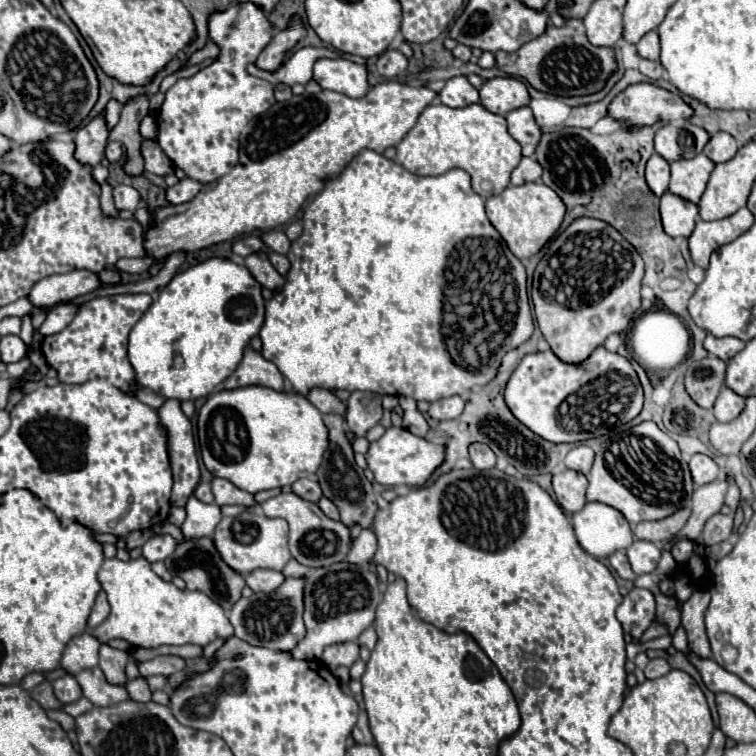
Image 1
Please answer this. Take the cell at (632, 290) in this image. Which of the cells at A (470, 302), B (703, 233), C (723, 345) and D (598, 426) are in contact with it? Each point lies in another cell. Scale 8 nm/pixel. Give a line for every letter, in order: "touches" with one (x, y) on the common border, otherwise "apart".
A: touches (535, 322)
B: apart
C: apart
D: touches (574, 363)

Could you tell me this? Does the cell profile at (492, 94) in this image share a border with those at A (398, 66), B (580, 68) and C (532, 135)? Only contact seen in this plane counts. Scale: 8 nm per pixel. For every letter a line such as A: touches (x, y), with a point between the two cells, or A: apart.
A: apart
B: touches (512, 76)
C: touches (515, 109)

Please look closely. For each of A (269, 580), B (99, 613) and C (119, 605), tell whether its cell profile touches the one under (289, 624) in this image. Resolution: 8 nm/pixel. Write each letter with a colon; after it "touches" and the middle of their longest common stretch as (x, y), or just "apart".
A: touches (270, 591)
B: apart
C: touches (230, 623)

